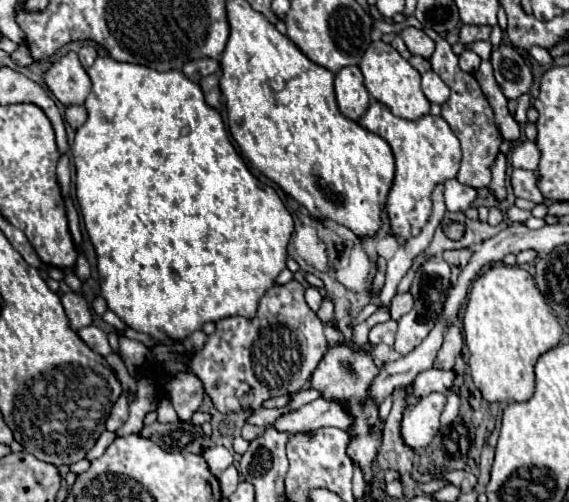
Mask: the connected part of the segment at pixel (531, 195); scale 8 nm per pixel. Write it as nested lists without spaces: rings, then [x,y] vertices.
[[[513,169],[511,175],[511,185],[515,191],[515,197],[531,199],[535,203],[543,203],[543,195],[539,191],[539,171],[525,171],[525,169]]]

